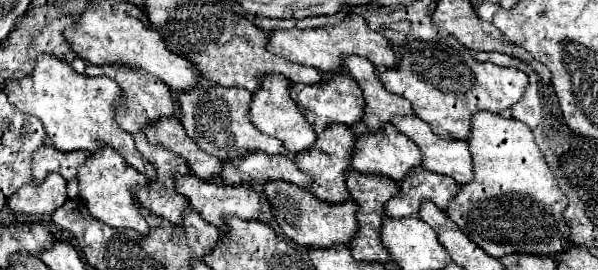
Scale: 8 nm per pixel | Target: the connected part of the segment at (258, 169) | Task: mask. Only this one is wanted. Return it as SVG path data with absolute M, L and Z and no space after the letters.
M250 153L248 157L242 159L232 159L224 165L222 171L222 181L226 185L238 187L244 183L266 183L266 181L274 181L274 179L282 179L286 183L298 185L298 187L310 187L312 179L310 175L302 173L296 167L296 161L290 159L288 155L262 155L258 153Z

